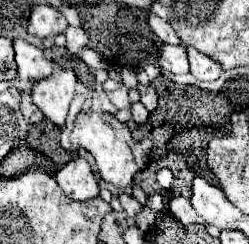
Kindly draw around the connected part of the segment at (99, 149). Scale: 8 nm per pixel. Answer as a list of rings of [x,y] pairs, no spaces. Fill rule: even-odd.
[[[79,112],[73,124],[73,132],[69,136],[71,144],[85,148],[97,164],[101,180],[117,186],[131,186],[133,176],[143,170],[149,162],[149,144],[139,144],[133,140],[129,128],[121,122],[117,122],[111,114],[99,114],[99,112]]]

